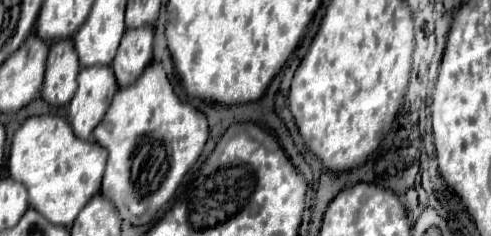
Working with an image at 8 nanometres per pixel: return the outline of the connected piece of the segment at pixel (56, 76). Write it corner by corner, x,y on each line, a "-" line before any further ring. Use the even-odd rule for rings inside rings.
65,39
65,43
53,43
49,49
47,71
41,89
43,101
53,107
67,105
75,95
79,71
81,65
71,39

